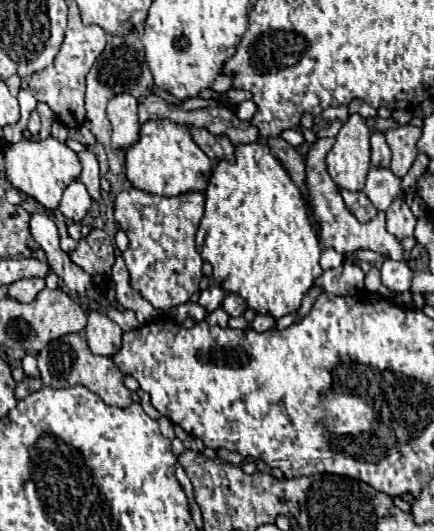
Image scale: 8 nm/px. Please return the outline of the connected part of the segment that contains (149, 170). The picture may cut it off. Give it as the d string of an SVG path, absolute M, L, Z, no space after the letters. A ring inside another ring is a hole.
M146 121L140 125L140 139L126 151L126 177L146 193L174 197L186 191L206 191L212 161L194 143L190 129L172 121Z

